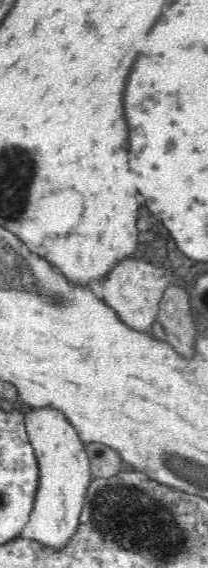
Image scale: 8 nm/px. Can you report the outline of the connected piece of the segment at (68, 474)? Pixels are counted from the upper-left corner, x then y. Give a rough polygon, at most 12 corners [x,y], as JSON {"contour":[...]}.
{"contour":[[56,408],[25,414],[40,467],[19,534],[59,551],[93,481],[86,444]]}

